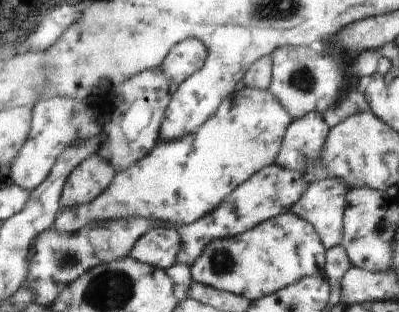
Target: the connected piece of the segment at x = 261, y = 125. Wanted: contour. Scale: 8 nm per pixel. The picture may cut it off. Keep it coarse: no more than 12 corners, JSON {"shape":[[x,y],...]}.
{"shape":[[244,88],[159,141],[51,229],[137,216],[175,229],[275,164],[294,121]]}

